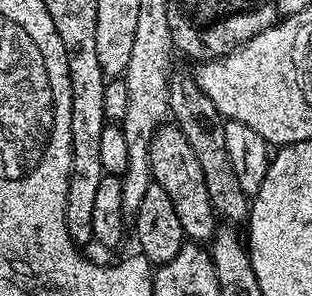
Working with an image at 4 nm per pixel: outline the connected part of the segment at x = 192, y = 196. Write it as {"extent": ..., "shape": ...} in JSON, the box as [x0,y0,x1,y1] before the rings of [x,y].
{"extent":[150,123,216,243],"shape":[[[173,123],[159,125],[150,144],[150,162],[154,184],[164,187],[168,199],[172,199],[172,207],[176,207],[176,216],[180,219],[183,234],[191,242],[206,243],[214,236],[216,214],[208,199],[208,186],[204,184],[204,171],[200,171],[200,163],[184,139],[184,131],[180,131]]]}

